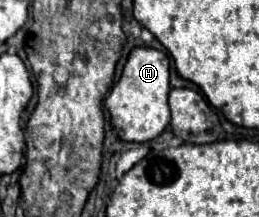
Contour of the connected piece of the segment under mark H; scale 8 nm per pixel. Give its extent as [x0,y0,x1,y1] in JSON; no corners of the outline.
[105,48,169,142]

